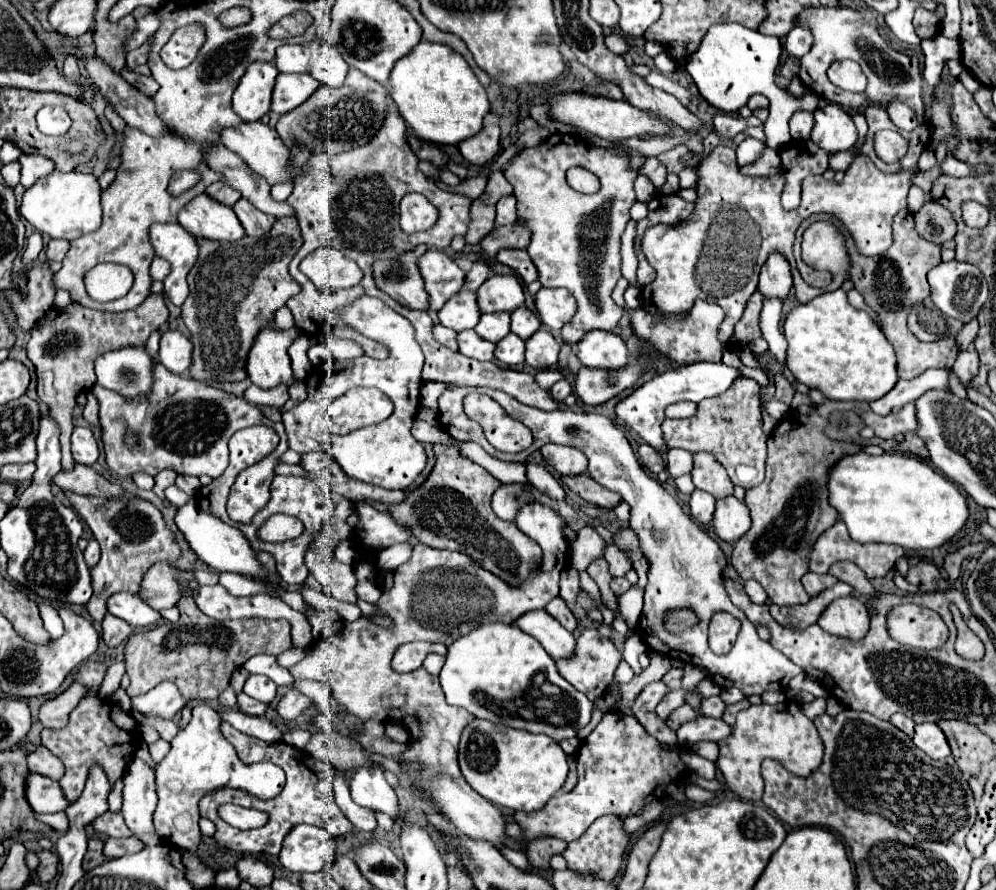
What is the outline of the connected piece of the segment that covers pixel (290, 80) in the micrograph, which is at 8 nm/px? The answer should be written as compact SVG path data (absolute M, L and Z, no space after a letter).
M279 74L273 90L270 110L277 114L287 114L301 106L321 84L311 78L311 74Z

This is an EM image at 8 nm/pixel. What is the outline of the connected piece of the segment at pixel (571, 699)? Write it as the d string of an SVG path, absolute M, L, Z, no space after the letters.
M489 622L447 646L447 662L439 674L447 702L471 710L477 718L547 734L557 742L575 736L589 724L595 704L575 690L555 668L545 648L515 624Z

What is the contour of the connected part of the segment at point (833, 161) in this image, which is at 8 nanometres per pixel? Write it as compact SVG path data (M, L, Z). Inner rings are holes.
M853 148L847 150L847 152L839 152L839 154L831 154L829 156L829 166L837 172L837 170L847 170L849 164L853 162Z

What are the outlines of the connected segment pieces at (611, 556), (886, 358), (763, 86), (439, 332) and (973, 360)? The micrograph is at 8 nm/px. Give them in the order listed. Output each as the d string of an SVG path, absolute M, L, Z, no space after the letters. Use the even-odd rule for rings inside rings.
M597 524L597 526L593 526L603 538L605 538L605 542L607 542L607 548L605 548L605 560L609 562L609 570L611 570L611 576L625 576L629 570L631 570L631 562L629 562L629 558L613 544L613 534L607 530L607 528L603 528L601 524Z
M841 288L795 306L785 318L783 334L789 342L787 366L797 382L821 390L829 400L873 402L899 380L893 346L867 312L849 304L847 292Z
M715 24L709 28L699 48L687 60L687 72L699 88L699 94L717 110L731 114L743 108L743 104L753 94L763 94L770 102L769 115L763 124L767 148L783 148L791 142L789 134L789 118L797 110L815 110L817 96L807 92L805 98L793 98L785 90L781 90L773 76L781 56L781 46L777 36L765 36L761 32L753 32L741 24Z
M435 326L435 330L433 330L433 334L435 334L435 338L441 342L441 344L445 344L449 350L457 350L457 332L455 330L449 330L449 328L445 328L445 326Z
M965 350L965 352L959 352L955 364L953 364L953 372L959 376L959 380L963 384L969 384L975 374L977 374L977 368L979 368L979 356L975 350Z

